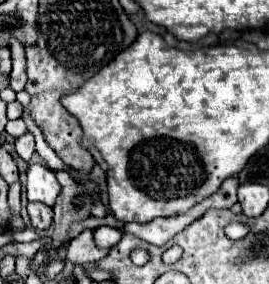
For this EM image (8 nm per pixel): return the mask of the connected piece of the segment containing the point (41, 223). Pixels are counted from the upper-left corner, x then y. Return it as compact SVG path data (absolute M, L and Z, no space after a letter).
M27 203L27 211L29 211L29 217L31 217L31 223L33 227L37 229L47 229L51 225L51 219L53 219L53 209L49 205L43 205L43 203Z

